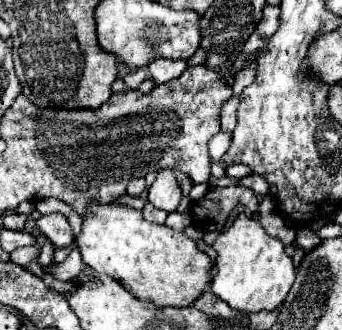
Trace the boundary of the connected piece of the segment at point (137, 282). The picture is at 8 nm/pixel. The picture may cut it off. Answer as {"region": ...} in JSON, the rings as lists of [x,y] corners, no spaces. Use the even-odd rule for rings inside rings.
{"region":[[[93,204],[89,208],[83,218],[81,234],[77,236],[77,246],[87,266],[115,278],[139,300],[157,306],[193,306],[193,302],[205,292],[215,266],[213,260],[197,250],[195,242],[183,232],[147,222],[139,210],[117,204]]]}

